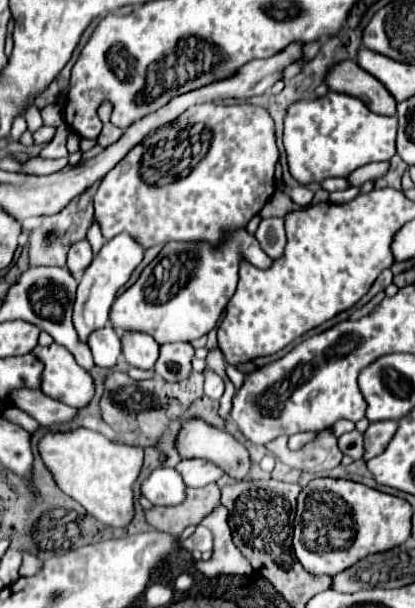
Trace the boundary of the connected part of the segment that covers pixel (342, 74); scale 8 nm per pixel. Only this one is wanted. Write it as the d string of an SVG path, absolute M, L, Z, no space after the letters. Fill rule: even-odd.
M341 62L339 66L335 66L327 76L327 84L335 92L343 92L363 100L375 114L395 114L397 102L393 94L373 74L365 72L357 62Z

